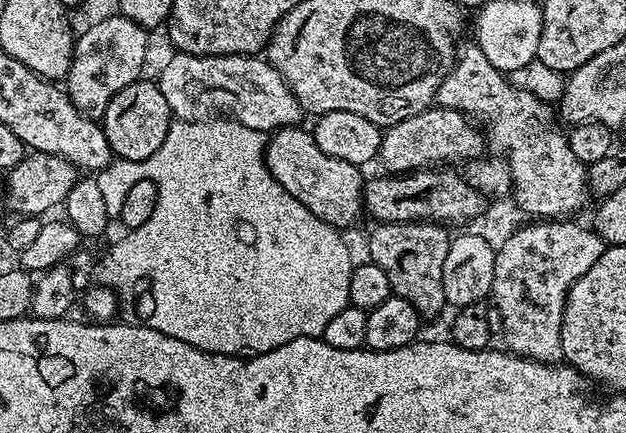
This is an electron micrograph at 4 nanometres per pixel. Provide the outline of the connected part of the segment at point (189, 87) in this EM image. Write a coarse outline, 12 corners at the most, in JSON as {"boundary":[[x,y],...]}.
{"boundary":[[176,52],[157,84],[179,121],[202,102],[273,132],[304,118],[265,57]]}

